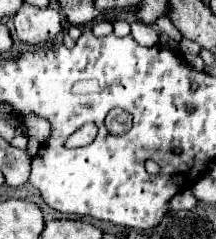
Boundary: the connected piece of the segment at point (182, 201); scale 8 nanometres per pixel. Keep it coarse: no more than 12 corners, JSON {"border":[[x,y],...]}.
{"border":[[189,189],[176,194],[170,201],[173,211],[192,209],[197,204]]}

